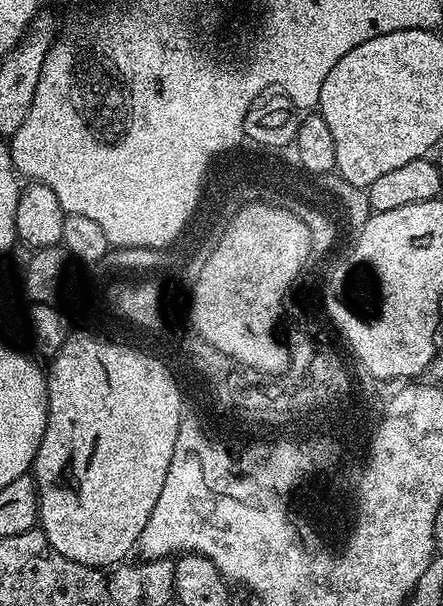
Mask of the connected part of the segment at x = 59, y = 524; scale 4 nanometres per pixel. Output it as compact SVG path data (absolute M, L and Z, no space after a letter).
M83 338L73 339L67 344L63 356L56 361L55 368L47 369L46 379L48 393L52 395L52 411L48 413L46 430L38 446L36 461L30 469L36 481L36 493L40 499L38 528L48 539L49 546L58 550L62 558L70 558L70 562L78 562L82 566L108 570L131 557L128 555L139 545L142 530L146 530L146 522L150 522L150 510L154 510L154 505L158 502L158 494L162 494L162 486L166 482L166 470L170 470L174 442L178 438L178 430L182 423L182 415L180 416L182 388L173 371L162 361L153 363L144 356L136 355L136 352L124 351L124 348L108 347L108 344Z

